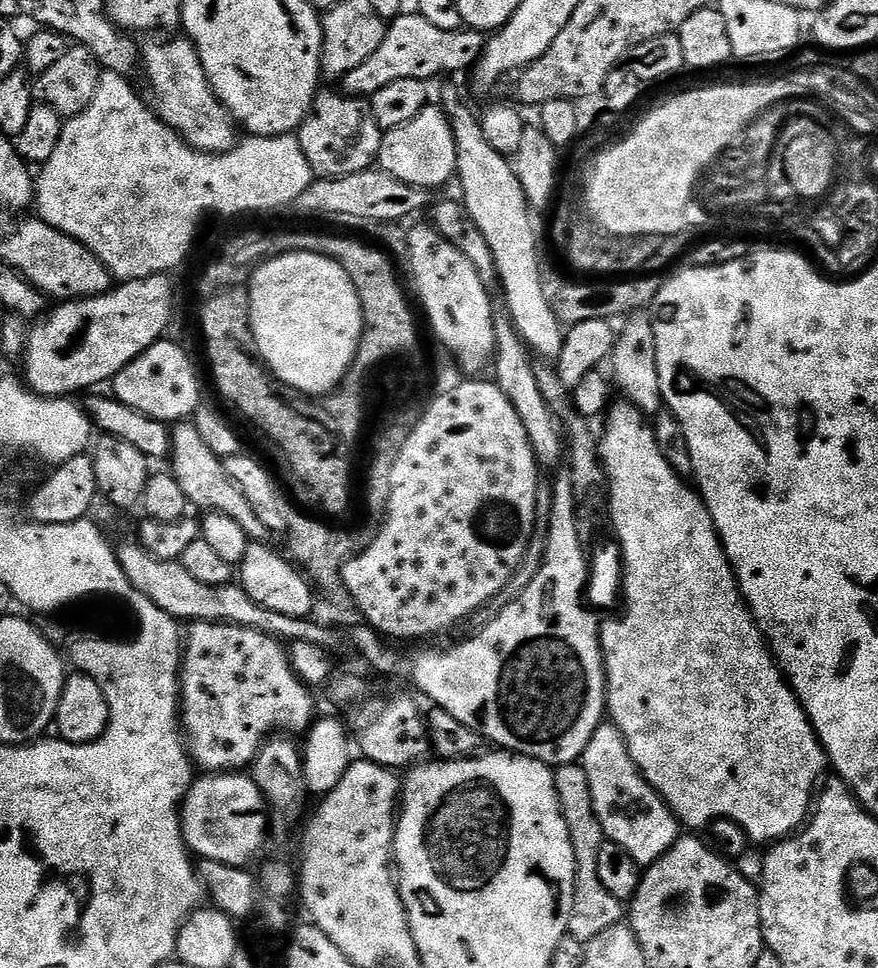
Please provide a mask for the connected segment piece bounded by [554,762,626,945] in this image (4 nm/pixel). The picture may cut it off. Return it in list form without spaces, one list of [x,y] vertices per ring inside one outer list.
[[[583,763],[559,765],[554,771],[554,786],[558,790],[558,802],[562,806],[562,818],[566,818],[566,830],[570,830],[570,842],[574,846],[576,877],[574,878],[574,906],[570,906],[568,935],[587,945],[598,934],[621,923],[626,916],[625,901],[614,898],[598,878],[598,850],[606,843],[598,814],[594,814],[594,798],[590,798],[590,781],[586,778]]]

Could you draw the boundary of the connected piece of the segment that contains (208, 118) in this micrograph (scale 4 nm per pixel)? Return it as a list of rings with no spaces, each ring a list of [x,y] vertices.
[[[183,39],[160,40],[146,45],[144,52],[142,48],[142,74],[148,78],[150,107],[166,127],[174,129],[197,152],[229,152],[238,140],[237,125],[214,94],[195,44]]]

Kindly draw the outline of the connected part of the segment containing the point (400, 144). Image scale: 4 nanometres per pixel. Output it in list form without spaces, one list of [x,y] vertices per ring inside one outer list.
[[[425,106],[410,122],[397,128],[389,128],[380,137],[380,158],[378,167],[381,172],[398,178],[410,186],[437,190],[448,179],[456,176],[456,151],[454,134],[444,109],[439,106]]]

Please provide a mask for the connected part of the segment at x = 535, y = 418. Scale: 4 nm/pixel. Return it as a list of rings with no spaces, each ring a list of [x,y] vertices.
[[[497,315],[494,383],[502,390],[502,394],[506,394],[506,398],[510,398],[514,410],[518,410],[518,418],[522,418],[522,426],[526,426],[526,434],[530,438],[530,446],[536,455],[537,465],[552,470],[561,463],[562,457],[565,455],[566,440],[562,435],[561,421],[550,410],[546,398],[542,398],[542,390],[538,390],[538,381],[534,379],[529,357],[524,357],[524,352],[526,353],[525,345],[516,335],[512,321],[508,319],[507,315]]]

